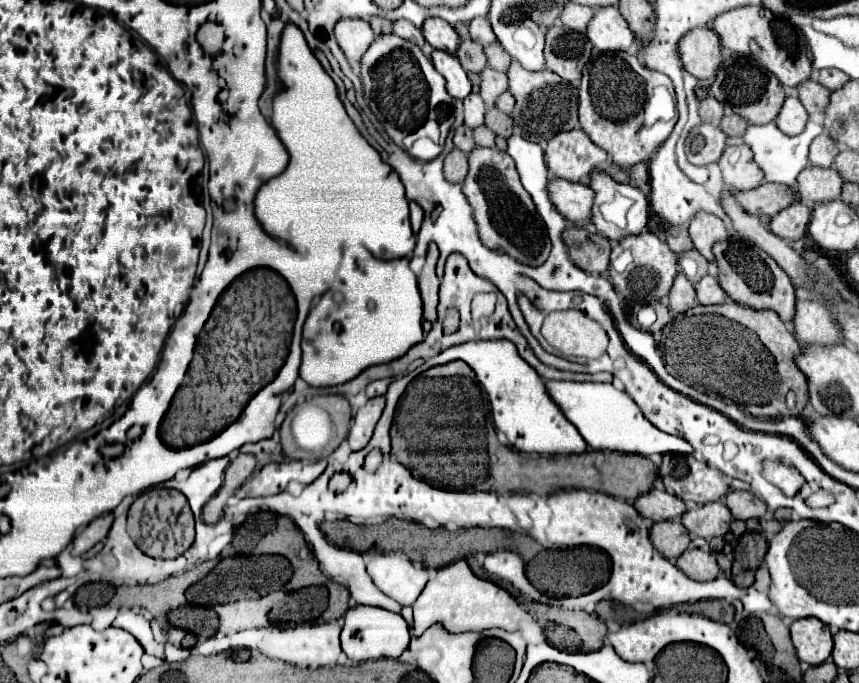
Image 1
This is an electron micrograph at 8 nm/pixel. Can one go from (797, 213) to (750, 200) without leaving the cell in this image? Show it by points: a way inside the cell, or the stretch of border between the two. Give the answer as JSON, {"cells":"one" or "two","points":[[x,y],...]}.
{"cells":"two","points":[[768,219],[771,219],[774,215],[780,213],[782,209],[789,207],[790,205],[792,205],[793,202],[797,200]]}

